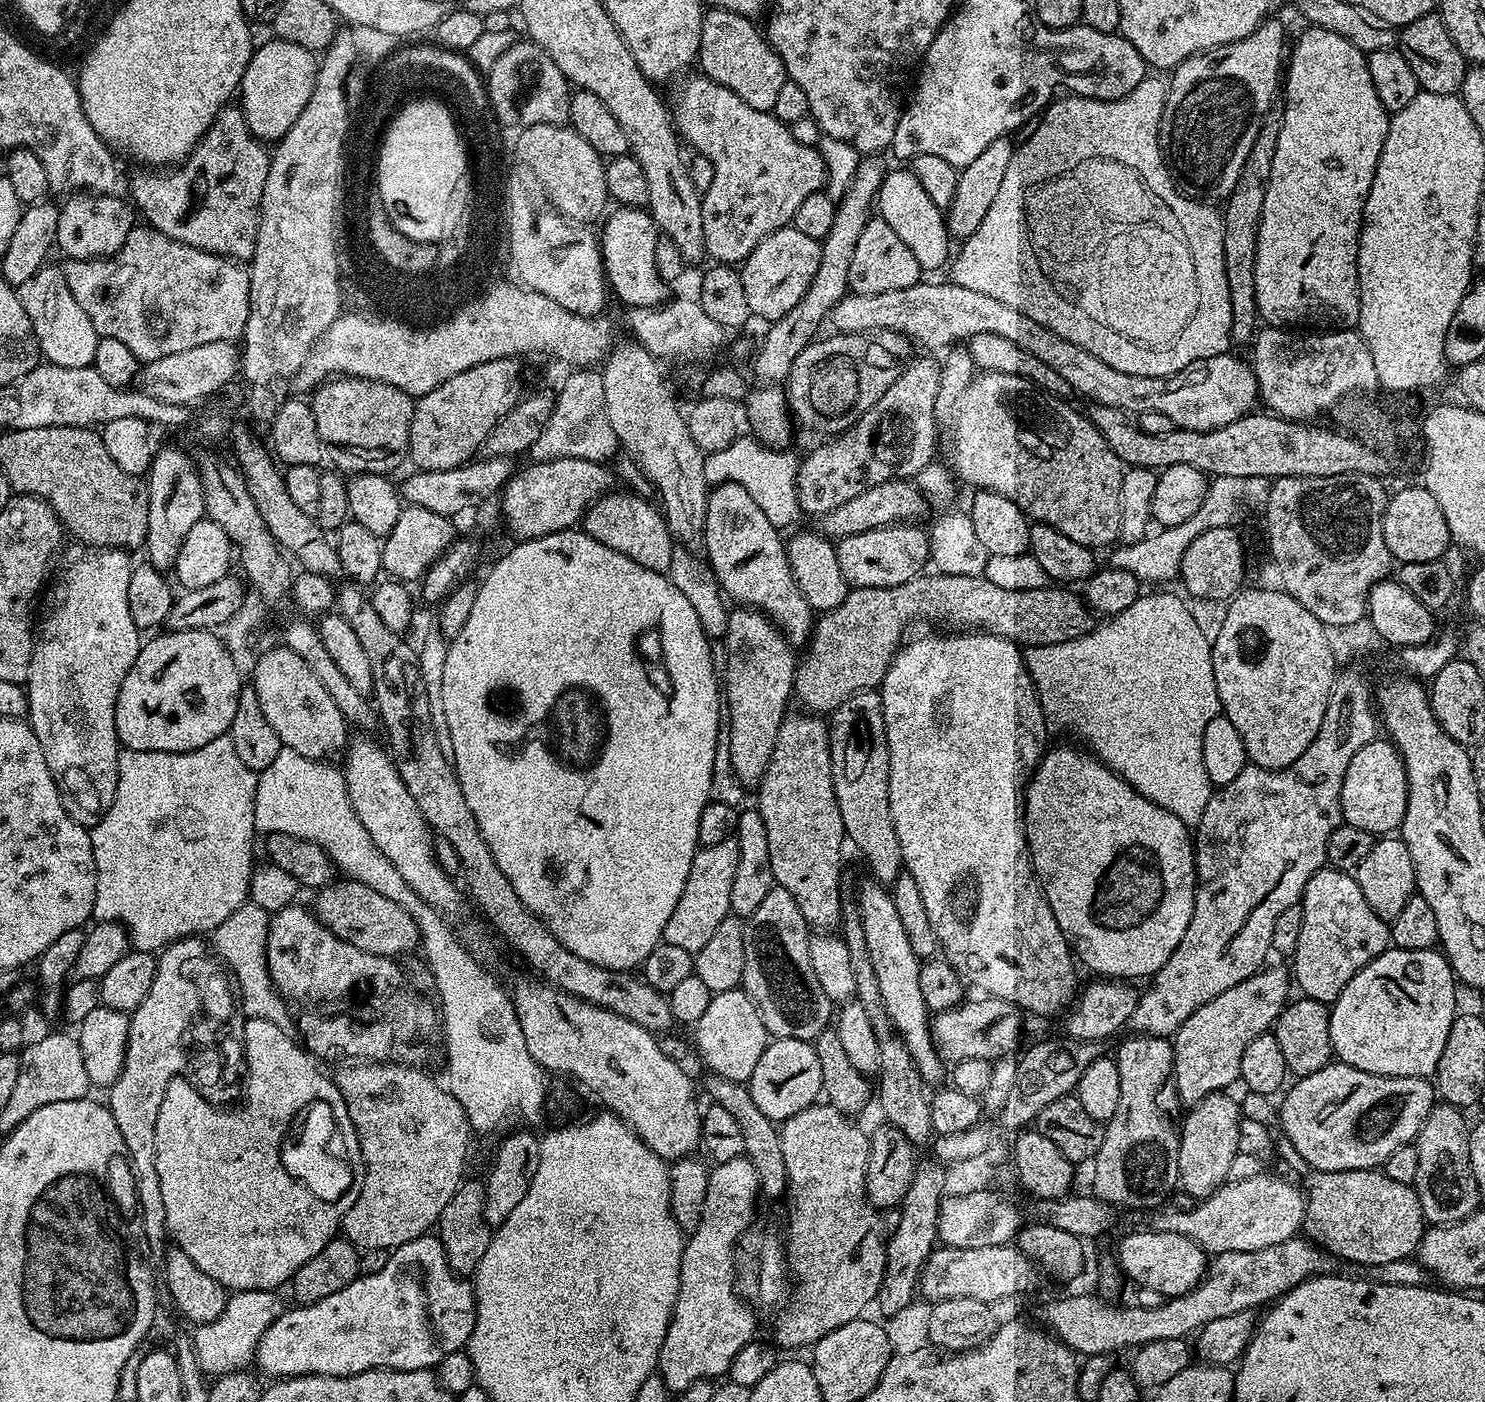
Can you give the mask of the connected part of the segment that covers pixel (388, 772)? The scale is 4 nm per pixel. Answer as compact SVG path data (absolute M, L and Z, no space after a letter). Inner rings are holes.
M376 738L353 739L343 757L342 771L354 806L354 814L366 826L374 846L394 862L394 870L406 878L406 882L420 895L431 908L441 914L449 914L460 904L460 892L456 880L444 872L444 867L436 857L433 829L422 818L410 790L402 782L396 769L396 761L386 751L385 745Z

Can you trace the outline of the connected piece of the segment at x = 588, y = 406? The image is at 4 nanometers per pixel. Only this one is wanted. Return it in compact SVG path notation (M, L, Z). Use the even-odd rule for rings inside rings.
M572 370L564 380L564 385L556 392L554 414L550 414L550 422L546 422L546 430L538 434L538 442L534 442L530 453L533 461L553 460L554 458L586 458L587 460L611 461L611 456L618 452L620 440L608 421L604 409L604 391L602 390L602 375L596 370Z

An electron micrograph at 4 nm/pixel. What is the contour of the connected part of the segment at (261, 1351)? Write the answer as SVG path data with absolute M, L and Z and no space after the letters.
M425 1234L391 1249L386 1266L378 1274L357 1276L350 1286L322 1298L322 1302L292 1306L261 1336L254 1359L268 1378L289 1376L353 1376L375 1368L432 1370L450 1354L467 1345L476 1321L473 1285L452 1271L446 1262L439 1235Z

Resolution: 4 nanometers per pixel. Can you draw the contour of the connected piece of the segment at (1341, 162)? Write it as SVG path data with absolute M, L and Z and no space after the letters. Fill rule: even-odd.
M1305 27L1305 32L1296 40L1296 45L1291 45L1290 55L1286 60L1286 75L1282 80L1282 98L1284 94L1284 112L1282 111L1282 119L1280 122L1280 133L1278 134L1278 150L1274 150L1274 167L1270 170L1270 182L1266 186L1266 202L1262 202L1262 218L1258 226L1258 250L1256 251L1256 261L1254 262L1254 294L1256 295L1256 311L1259 319L1265 325L1282 328L1285 326L1299 326L1304 330L1352 330L1360 323L1360 279L1358 278L1358 246L1360 245L1360 227L1364 221L1364 207L1366 206L1366 198L1370 194L1370 186L1374 182L1374 170L1378 170L1378 158L1382 154L1382 146L1386 142L1386 134L1388 133L1388 121L1390 114L1382 106L1382 101L1378 99L1378 93L1374 90L1374 81L1370 79L1370 66L1368 65L1368 57L1362 50L1358 50L1358 46L1354 46L1350 42L1346 42L1346 38L1342 38L1342 34L1334 34L1330 30L1322 30L1321 28Z

